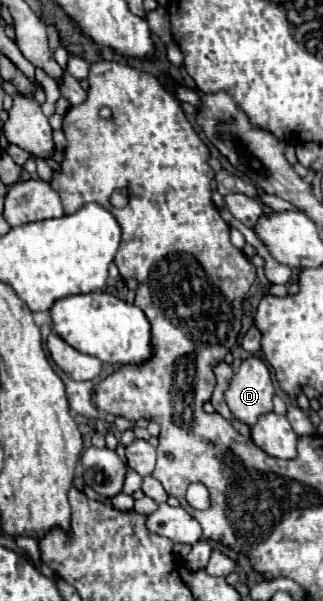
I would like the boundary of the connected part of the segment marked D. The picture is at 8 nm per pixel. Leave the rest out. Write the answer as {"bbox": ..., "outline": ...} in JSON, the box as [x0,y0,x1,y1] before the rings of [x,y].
{"bbox":[225,357,275,427],"outline":[[[251,357],[243,361],[239,371],[233,375],[225,399],[235,419],[253,427],[261,415],[273,411],[273,395],[275,389],[269,369],[263,361]]]}

